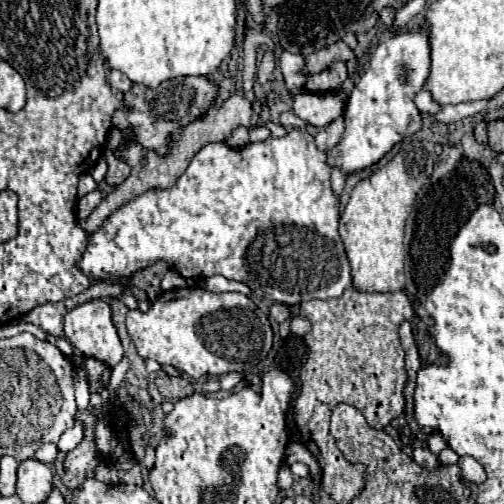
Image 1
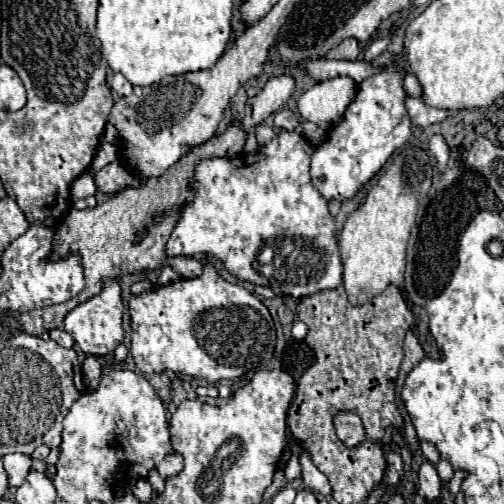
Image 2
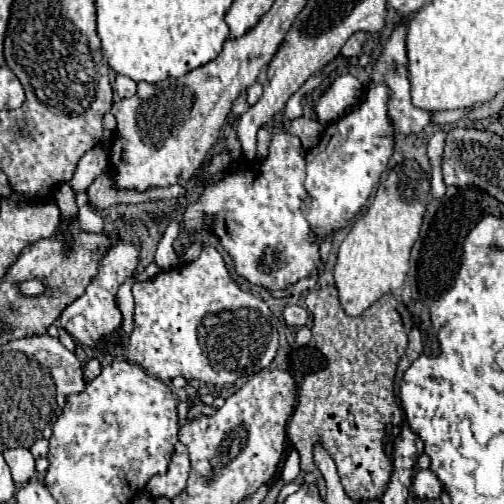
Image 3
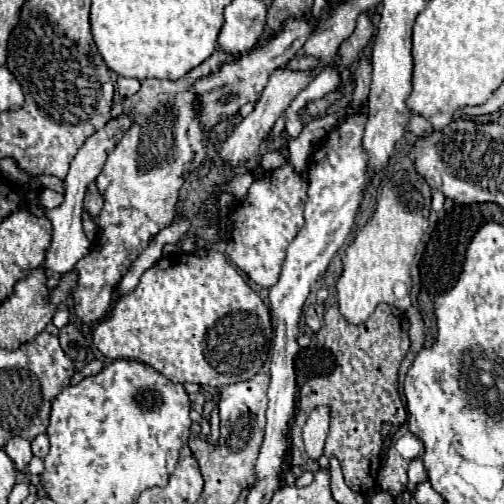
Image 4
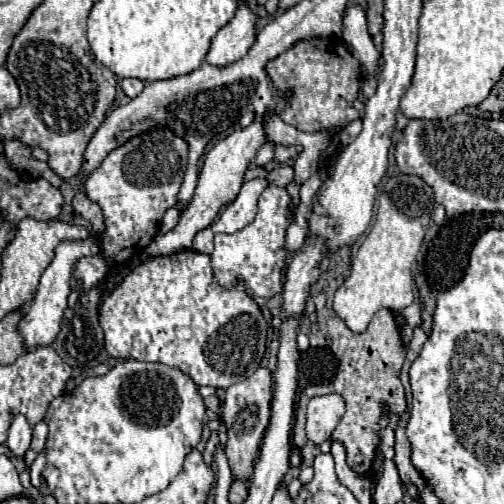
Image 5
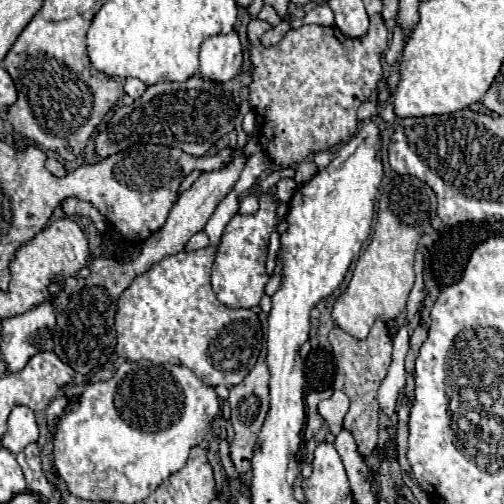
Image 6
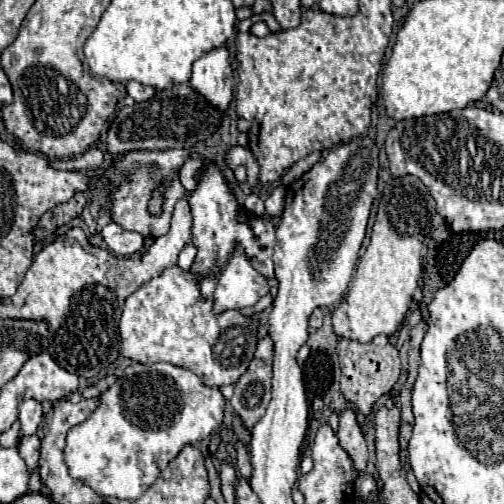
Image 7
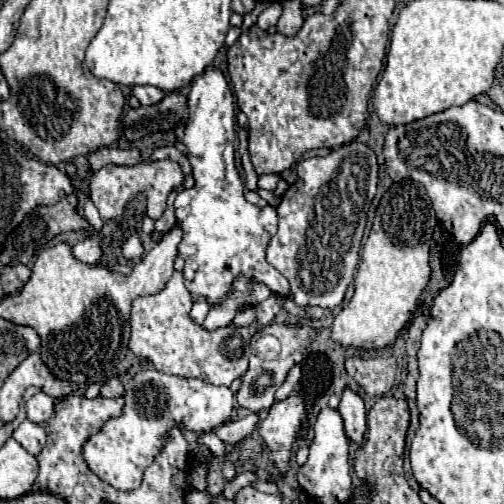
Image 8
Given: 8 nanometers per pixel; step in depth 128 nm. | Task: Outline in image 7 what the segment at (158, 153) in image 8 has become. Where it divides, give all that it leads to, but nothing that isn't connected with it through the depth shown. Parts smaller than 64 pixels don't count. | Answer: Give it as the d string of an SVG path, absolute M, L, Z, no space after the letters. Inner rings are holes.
M188 158L182 166L182 186L188 190L188 194L192 192L192 188L196 188L198 180L196 180L196 160Z

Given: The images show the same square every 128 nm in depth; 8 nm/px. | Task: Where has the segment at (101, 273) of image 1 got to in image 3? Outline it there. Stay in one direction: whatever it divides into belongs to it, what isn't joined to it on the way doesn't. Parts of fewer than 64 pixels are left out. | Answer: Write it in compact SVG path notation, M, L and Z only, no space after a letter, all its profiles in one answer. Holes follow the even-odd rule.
M280 130L274 134L270 144L270 154L264 162L258 162L256 168L244 168L242 172L228 174L218 184L208 184L202 196L188 206L184 214L184 228L188 232L204 230L204 214L214 214L214 230L216 238L222 242L222 248L232 256L236 264L236 272L246 278L250 284L264 286L266 290L282 290L298 280L312 276L320 270L320 254L318 254L318 240L310 238L310 224L306 220L306 190L304 190L304 176L306 176L306 160L300 154L300 138Z

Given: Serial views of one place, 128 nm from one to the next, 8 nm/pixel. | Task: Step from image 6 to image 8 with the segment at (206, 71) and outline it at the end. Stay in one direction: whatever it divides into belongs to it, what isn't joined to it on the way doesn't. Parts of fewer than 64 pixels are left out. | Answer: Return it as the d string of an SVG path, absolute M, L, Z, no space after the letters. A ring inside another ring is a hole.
M216 68L196 76L190 94L188 94L188 124L184 130L182 144L188 150L188 160L192 164L192 176L194 176L194 186L188 190L180 190L174 200L176 208L176 220L182 228L182 242L178 244L178 254L184 258L184 280L186 288L192 294L194 302L206 300L212 306L220 304L232 290L232 282L238 276L248 278L250 282L266 284L274 294L288 296L290 284L288 280L266 262L266 246L268 240L276 234L278 226L278 214L274 206L264 206L258 208L250 202L244 200L244 186L240 180L240 174L234 164L234 124L236 124L236 114L234 114L234 96L232 90L224 78L224 74Z

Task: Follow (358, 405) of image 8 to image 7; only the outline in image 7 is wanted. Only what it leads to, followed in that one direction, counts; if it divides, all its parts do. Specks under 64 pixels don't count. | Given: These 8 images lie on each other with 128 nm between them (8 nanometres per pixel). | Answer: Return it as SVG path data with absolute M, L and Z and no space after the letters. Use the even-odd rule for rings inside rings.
M348 408L348 410L344 410L340 414L338 438L340 438L340 446L352 456L354 468L356 470L364 470L366 468L366 460L368 460L368 450L366 450L364 434L362 434L362 430L358 426L356 412L352 408Z

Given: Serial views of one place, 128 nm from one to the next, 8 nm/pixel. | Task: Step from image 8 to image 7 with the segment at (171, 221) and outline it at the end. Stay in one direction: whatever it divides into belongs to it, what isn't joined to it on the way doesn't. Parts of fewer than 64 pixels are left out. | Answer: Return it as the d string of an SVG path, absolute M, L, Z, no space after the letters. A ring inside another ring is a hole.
M136 150L126 154L122 160L114 162L108 170L106 176L118 186L114 202L112 202L112 220L118 226L122 226L124 230L134 230L140 232L144 238L152 236L158 238L162 234L168 232L170 228L170 218L172 218L172 210L174 204L184 196L184 188L178 180L178 170L182 168L184 160L188 160L188 152L186 150L164 150L164 152L150 152L150 150ZM162 180L168 180L168 188L166 188L166 198L164 198L164 212L160 216L152 216L148 212L148 200L152 194L152 188L158 186Z

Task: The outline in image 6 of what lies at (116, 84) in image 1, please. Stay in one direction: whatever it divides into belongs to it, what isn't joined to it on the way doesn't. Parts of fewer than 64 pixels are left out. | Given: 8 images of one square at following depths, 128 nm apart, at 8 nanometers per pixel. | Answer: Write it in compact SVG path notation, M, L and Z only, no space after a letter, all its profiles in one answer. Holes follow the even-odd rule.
M126 78L126 82L124 82L124 92L126 92L128 96L132 96L132 98L136 100L136 98L140 98L140 96L144 94L144 90L146 90L146 84L144 84L144 82L140 82L138 78Z

